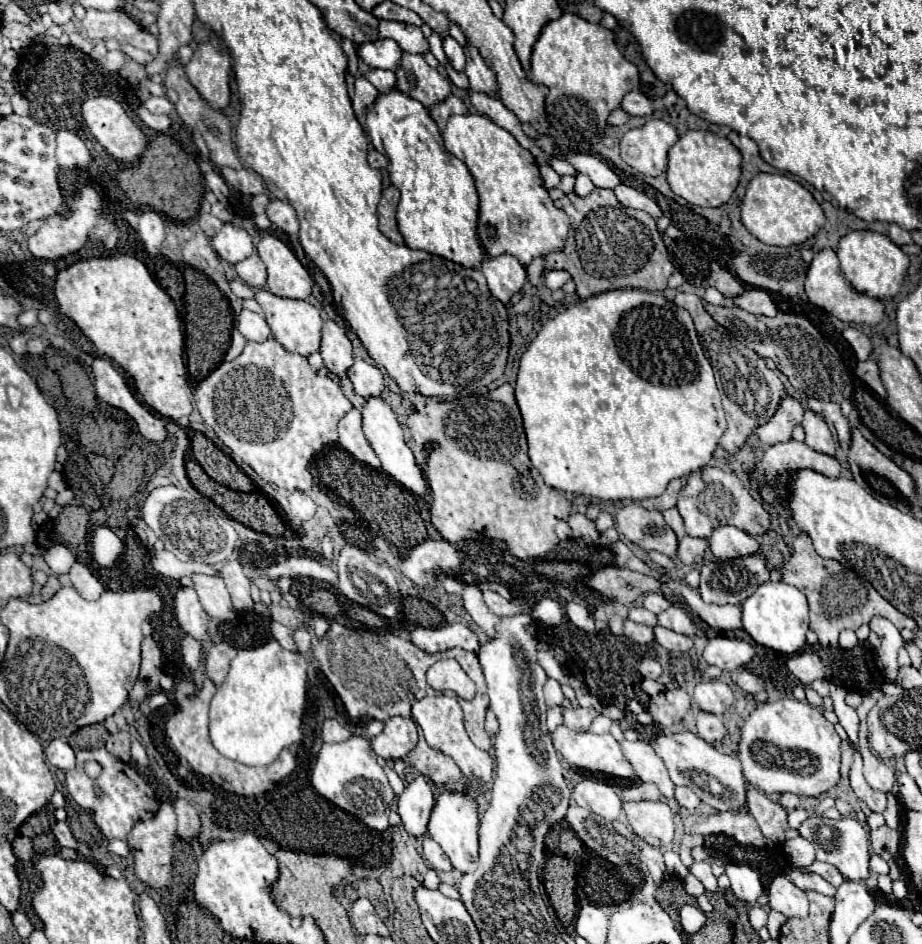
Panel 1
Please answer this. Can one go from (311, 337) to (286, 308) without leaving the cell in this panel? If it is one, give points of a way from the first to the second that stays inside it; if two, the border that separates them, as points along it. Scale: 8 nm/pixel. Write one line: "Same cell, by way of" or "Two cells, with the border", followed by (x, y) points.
Same cell, by way of (298, 333)

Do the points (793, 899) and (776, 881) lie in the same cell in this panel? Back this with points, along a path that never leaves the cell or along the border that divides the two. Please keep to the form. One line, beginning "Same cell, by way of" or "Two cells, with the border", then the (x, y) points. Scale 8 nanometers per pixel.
Same cell, by way of (784, 891)

